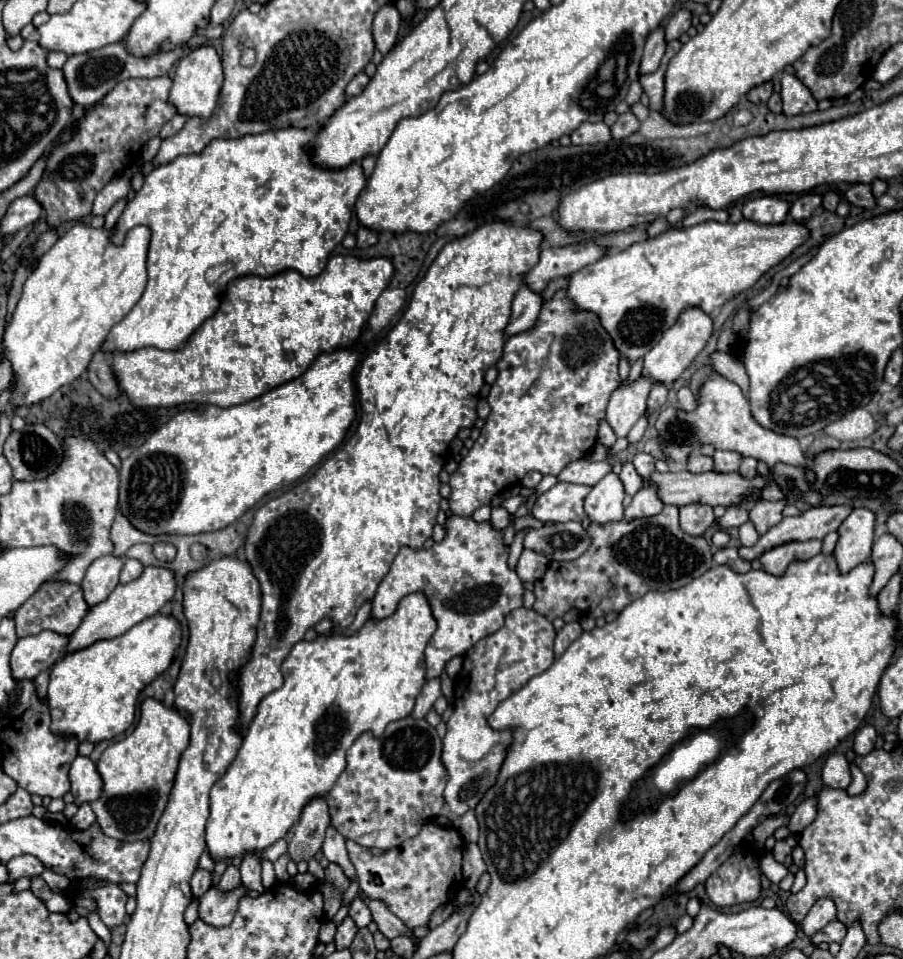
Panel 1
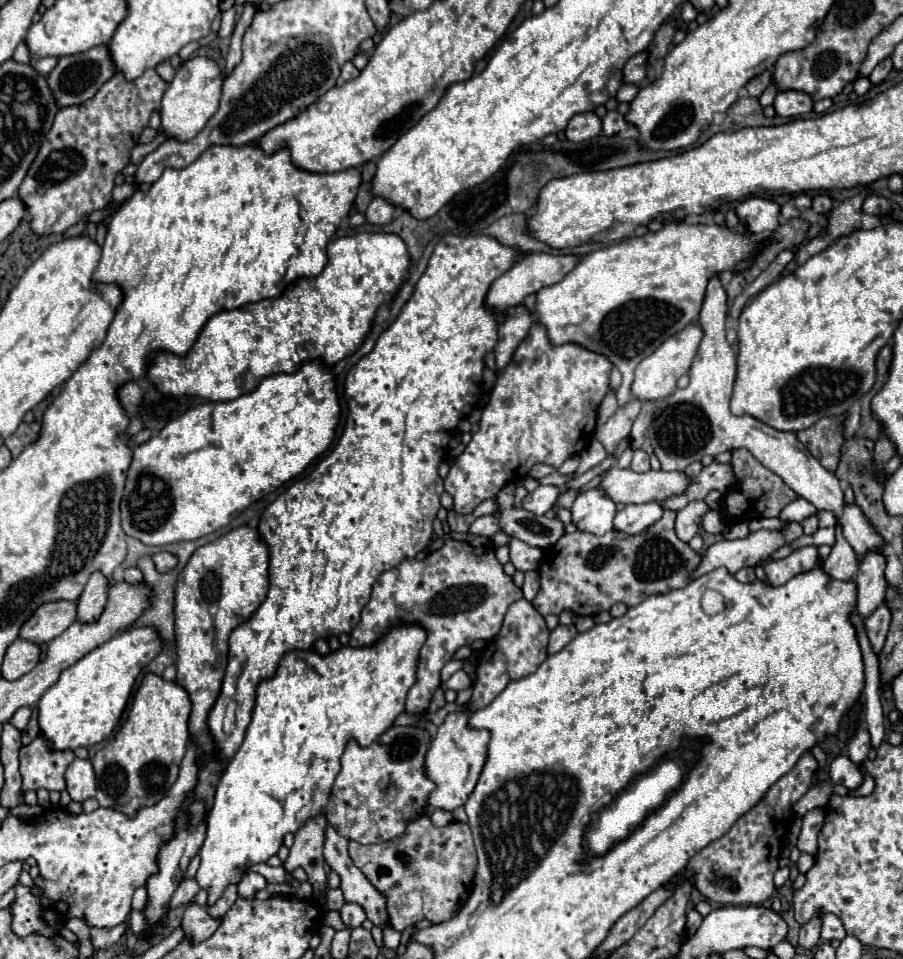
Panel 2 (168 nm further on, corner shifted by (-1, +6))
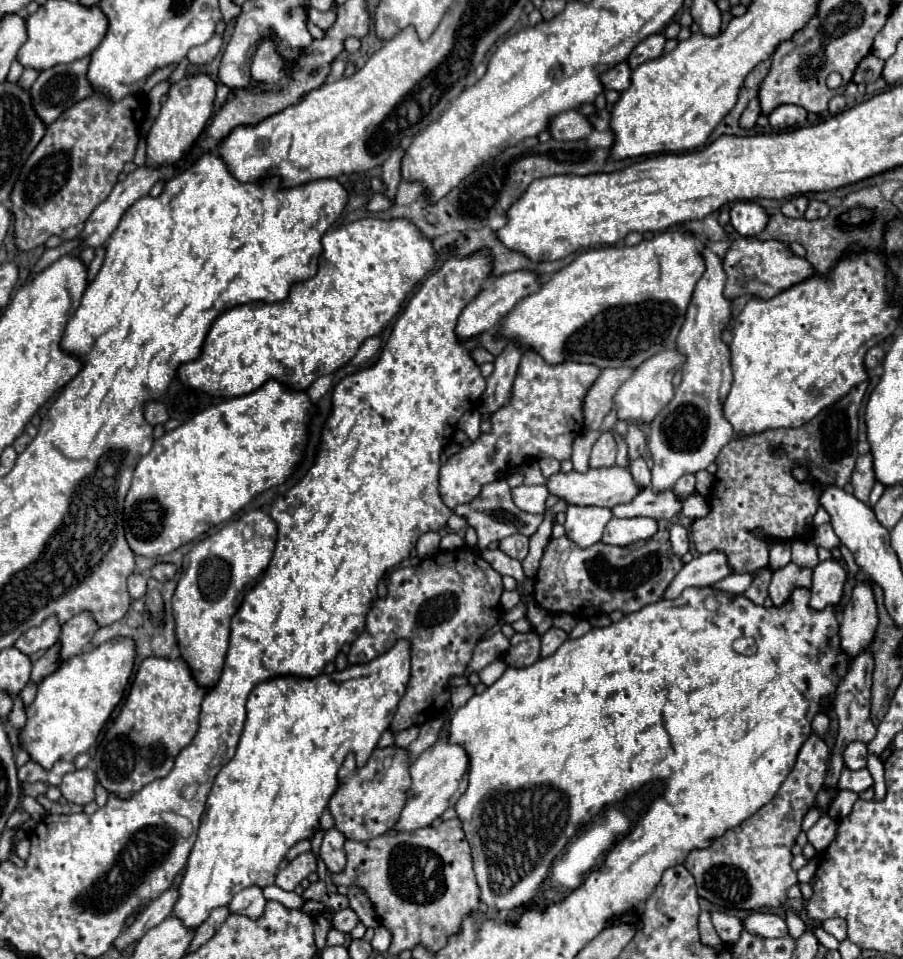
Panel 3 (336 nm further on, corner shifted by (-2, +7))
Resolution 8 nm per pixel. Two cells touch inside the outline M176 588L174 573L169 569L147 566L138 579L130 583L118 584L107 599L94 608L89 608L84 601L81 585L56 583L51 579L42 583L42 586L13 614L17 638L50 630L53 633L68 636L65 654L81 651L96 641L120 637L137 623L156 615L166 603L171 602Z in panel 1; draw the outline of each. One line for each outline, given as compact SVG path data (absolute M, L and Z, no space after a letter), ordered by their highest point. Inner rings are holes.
M158 566L145 567L142 576L138 579L134 579L130 583L118 584L107 599L94 608L89 608L80 626L68 636L65 654L86 649L96 641L110 640L124 635L134 625L156 615L166 603L171 602L176 588L174 573L169 569Z
M51 579L42 583L25 603L13 614L17 638L36 635L43 630L50 630L62 636L69 636L80 626L89 606L84 601L81 585L56 583Z

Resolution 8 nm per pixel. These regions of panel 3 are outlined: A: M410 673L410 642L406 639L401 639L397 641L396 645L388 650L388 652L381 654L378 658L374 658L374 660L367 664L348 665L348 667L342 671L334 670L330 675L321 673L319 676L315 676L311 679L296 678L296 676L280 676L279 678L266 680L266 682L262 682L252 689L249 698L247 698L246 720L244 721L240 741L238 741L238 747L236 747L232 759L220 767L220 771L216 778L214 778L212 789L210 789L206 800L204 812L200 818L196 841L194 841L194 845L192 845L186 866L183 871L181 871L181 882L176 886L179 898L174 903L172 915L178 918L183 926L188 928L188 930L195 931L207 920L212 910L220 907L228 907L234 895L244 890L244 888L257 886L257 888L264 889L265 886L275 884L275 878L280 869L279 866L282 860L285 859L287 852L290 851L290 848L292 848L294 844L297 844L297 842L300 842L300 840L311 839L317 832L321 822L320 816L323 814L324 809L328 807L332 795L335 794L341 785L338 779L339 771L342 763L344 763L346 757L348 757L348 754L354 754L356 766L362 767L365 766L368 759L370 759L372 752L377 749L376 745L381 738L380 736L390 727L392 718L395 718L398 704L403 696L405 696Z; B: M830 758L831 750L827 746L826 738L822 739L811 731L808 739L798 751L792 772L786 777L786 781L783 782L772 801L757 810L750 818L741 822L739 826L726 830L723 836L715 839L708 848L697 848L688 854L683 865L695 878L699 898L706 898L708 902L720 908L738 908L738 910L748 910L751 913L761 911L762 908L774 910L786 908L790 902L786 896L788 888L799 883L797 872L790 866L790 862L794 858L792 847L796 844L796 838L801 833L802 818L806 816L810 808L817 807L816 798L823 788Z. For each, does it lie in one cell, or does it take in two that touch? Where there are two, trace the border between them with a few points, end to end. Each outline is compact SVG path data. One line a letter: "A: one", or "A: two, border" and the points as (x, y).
A: one
B: one

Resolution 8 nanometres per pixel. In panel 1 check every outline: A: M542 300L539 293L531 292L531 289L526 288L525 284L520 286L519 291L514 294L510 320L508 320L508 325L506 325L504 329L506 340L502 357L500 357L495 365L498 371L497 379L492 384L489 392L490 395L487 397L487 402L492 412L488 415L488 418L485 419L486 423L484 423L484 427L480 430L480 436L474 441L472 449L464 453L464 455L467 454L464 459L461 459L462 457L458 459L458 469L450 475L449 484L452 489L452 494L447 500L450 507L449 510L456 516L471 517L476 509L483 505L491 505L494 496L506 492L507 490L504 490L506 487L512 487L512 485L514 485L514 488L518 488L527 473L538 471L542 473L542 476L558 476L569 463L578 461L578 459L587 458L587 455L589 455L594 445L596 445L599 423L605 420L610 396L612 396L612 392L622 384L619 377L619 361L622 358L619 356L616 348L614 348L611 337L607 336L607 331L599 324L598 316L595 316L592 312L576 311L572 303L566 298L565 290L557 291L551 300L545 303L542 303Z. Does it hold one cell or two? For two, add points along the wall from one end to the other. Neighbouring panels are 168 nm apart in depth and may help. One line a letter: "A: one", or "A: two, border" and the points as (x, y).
A: two, border (543, 303), (536, 321), (529, 329), (513, 334), (506, 339)

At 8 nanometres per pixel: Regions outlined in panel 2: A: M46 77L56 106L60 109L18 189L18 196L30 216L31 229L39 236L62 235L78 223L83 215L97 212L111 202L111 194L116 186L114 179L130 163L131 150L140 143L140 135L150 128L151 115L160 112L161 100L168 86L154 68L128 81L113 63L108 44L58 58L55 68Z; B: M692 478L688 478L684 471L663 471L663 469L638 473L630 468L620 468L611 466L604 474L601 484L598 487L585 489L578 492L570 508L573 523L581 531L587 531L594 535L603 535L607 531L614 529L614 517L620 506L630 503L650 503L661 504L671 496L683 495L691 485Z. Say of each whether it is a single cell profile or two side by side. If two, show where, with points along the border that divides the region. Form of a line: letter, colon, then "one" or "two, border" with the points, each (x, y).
A: two, border (118, 72), (91, 98), (79, 104), (62, 106), (60, 108)
B: two, border (600, 485), (602, 490), (614, 502), (620, 505)

